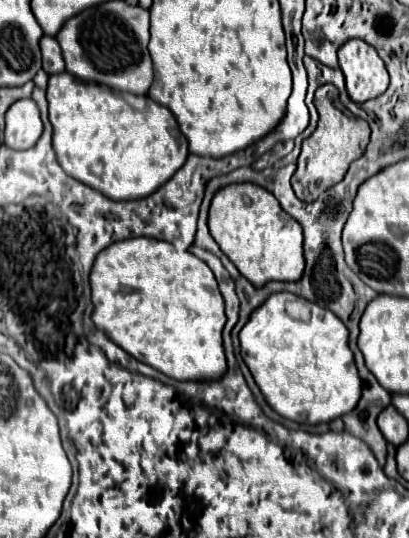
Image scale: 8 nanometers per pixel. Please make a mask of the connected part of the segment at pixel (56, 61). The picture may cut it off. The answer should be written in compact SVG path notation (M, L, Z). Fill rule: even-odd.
M43 35L39 45L41 45L41 53L43 53L43 69L49 75L63 73L65 71L65 61L63 61L63 55L61 55L61 49L59 49L55 37Z

